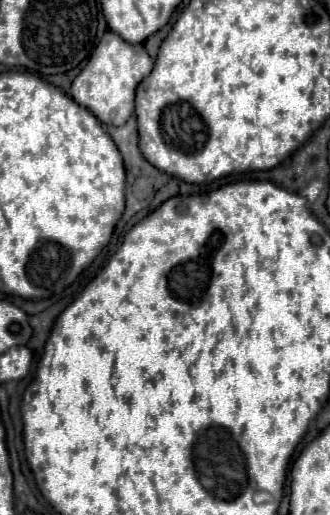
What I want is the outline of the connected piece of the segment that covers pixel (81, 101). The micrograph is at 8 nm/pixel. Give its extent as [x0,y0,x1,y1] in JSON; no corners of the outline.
[69,30,153,126]

